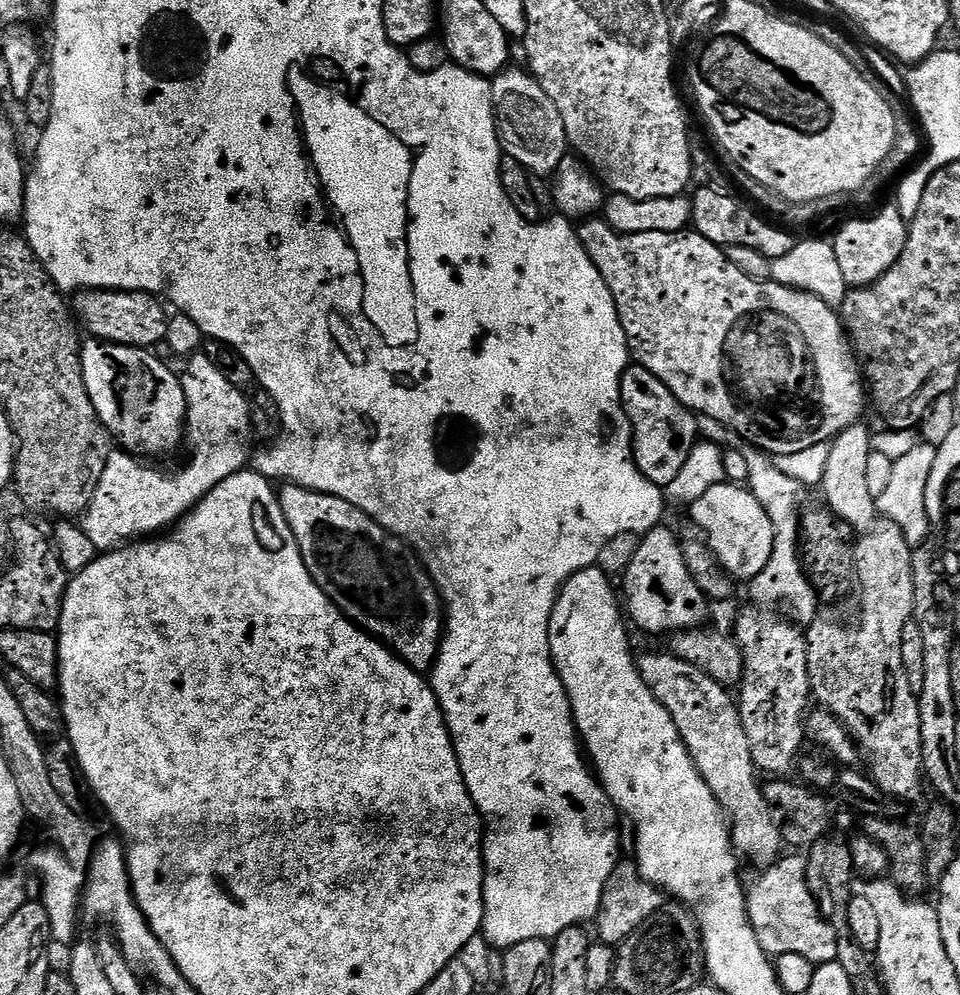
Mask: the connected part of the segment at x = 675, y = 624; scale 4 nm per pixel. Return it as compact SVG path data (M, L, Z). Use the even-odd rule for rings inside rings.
M653 530L643 533L638 554L634 554L634 562L622 574L622 580L624 580L622 596L626 601L627 615L630 617L631 623L633 620L644 632L669 631L668 633L671 633L673 630L699 628L705 623L704 604L706 605L706 597L704 592L699 588L695 579L690 578L687 563L681 560L680 564L679 542L672 540L670 533L660 531Z

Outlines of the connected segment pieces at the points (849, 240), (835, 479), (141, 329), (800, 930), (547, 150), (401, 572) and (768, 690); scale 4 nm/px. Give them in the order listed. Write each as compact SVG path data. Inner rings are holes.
M884 208L865 220L852 220L844 224L832 244L834 254L838 258L838 267L842 270L842 278L852 288L865 288L867 284L873 284L902 254L908 237L909 221L896 208Z
M857 422L846 430L842 430L831 441L830 456L825 466L822 490L824 490L825 498L828 499L826 501L827 507L837 520L847 524L849 529L856 534L867 532L869 528L875 526L878 519L878 511L876 509L877 497L870 494L870 489L866 482L866 462L873 451L874 444L872 444L872 436L868 433L867 426L864 425L864 422Z
M81 289L73 297L72 309L79 327L93 339L146 350L167 336L168 312L157 300L153 293L148 292Z
M784 854L776 863L759 873L753 888L746 892L748 918L752 929L769 957L782 954L802 954L813 966L835 964L838 954L838 938L834 926L826 922L815 898L810 894L806 878L808 861L800 854ZM792 855L792 856L788 856Z
M509 66L491 81L492 108L496 112L500 146L504 156L518 158L528 173L548 178L569 155L568 135L562 114L558 114L558 106L550 102L550 94L542 90L531 71L521 68Z
M285 483L278 495L282 514L298 542L306 570L310 570L314 582L318 582L318 586L327 592L341 612L369 636L377 637L414 671L431 673L446 628L446 605L440 599L436 581L420 563L420 557L403 540L378 526L378 522L358 510L358 506L342 498L290 483Z
M752 606L749 612L744 612L736 620L736 632L734 631L734 639L739 644L742 654L744 655L744 677L740 679L738 685L738 707L740 710L740 717L742 718L742 730L746 730L746 742L750 742L750 754L754 758L757 769L761 773L769 772L767 775L772 778L784 778L789 775L788 772L797 767L798 757L801 755L804 740L806 744L806 717L809 715L810 707L808 708L808 700L810 704L810 697L812 696L812 687L810 686L810 678L808 677L808 663L806 662L806 646L808 645L808 638L805 629L799 623L783 620L780 616L775 616L775 611L761 610L759 607Z

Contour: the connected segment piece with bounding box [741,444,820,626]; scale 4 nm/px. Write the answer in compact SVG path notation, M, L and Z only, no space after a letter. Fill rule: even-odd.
M745 445L741 451L748 463L747 487L769 515L774 533L773 549L765 570L762 570L762 573L756 575L748 584L752 602L762 608L772 608L776 606L774 604L784 600L796 599L798 600L797 621L807 626L817 619L816 610L820 600L800 557L800 510L797 508L801 506L806 496L805 485L780 472L769 455L752 445Z

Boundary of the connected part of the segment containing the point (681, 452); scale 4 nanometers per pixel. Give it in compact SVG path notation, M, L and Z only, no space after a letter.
M637 363L625 368L622 374L620 401L632 427L632 457L636 459L638 470L657 488L667 489L698 442L697 413L678 402L662 381Z

